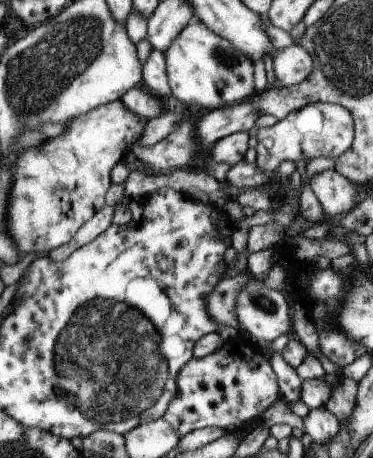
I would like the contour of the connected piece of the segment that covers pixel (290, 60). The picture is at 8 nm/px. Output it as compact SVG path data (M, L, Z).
M290 45L274 54L273 69L277 84L286 87L297 85L308 78L312 68L314 62L302 46Z

